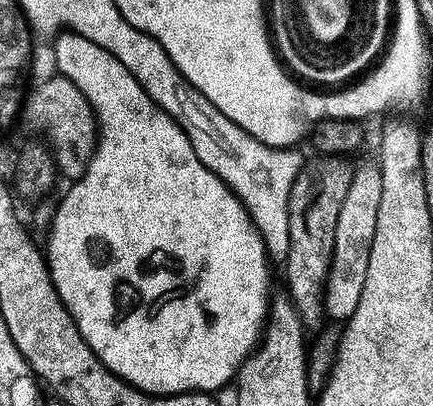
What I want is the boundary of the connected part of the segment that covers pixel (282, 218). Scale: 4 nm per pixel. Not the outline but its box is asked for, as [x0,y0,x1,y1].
[161,80,301,261]

